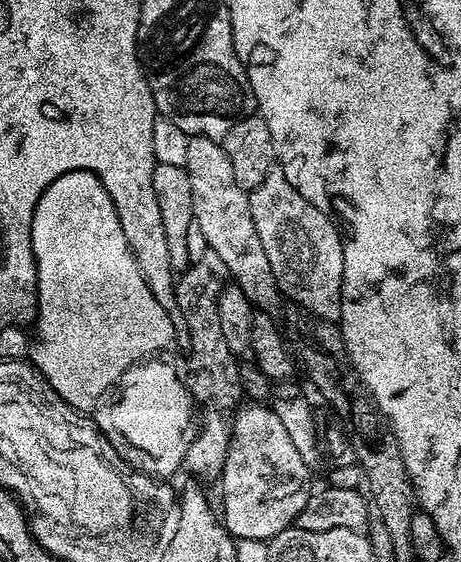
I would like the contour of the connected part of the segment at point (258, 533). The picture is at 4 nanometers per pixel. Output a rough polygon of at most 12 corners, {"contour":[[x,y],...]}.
{"contour":[[266,404],[239,405],[220,518],[275,538],[311,496],[311,467]]}

